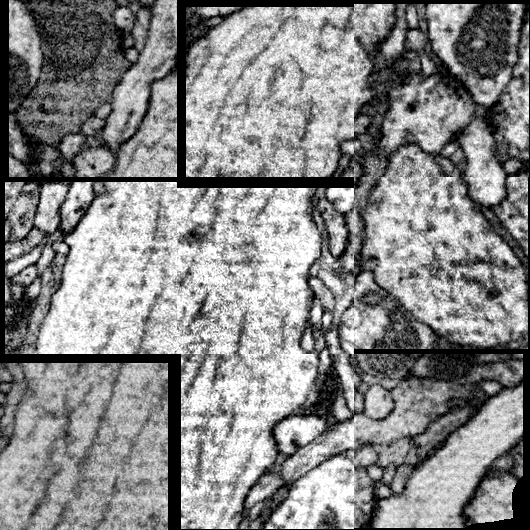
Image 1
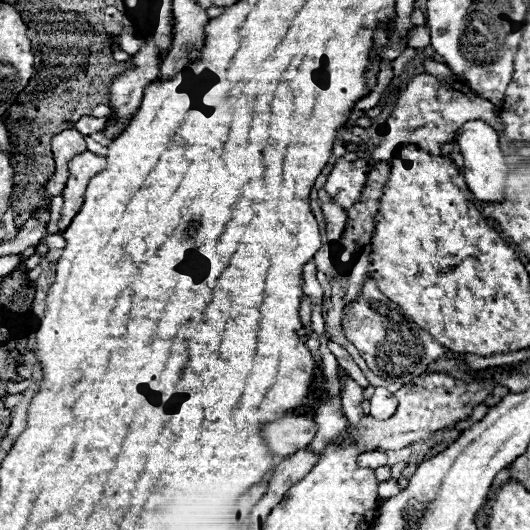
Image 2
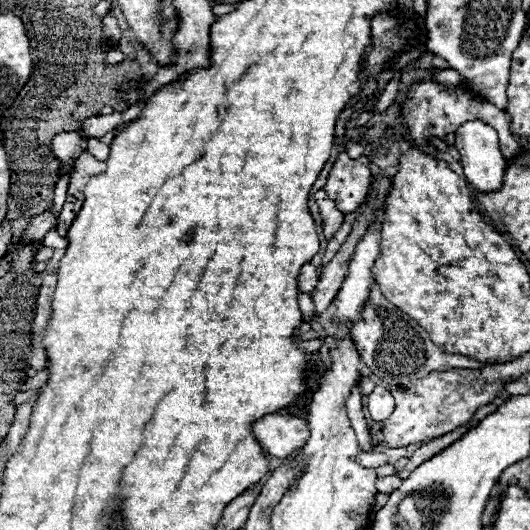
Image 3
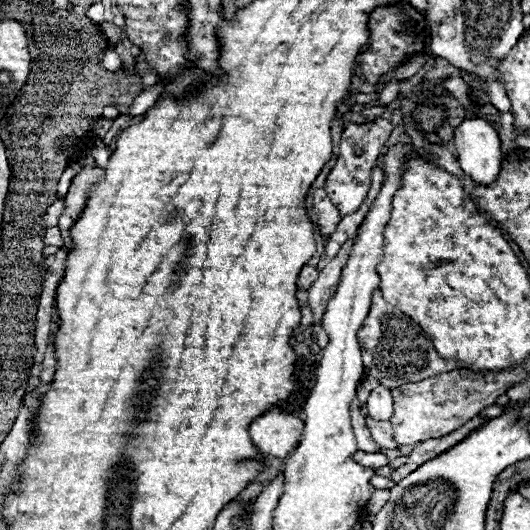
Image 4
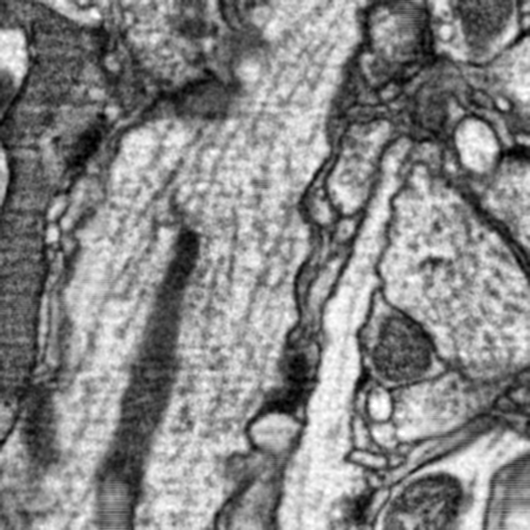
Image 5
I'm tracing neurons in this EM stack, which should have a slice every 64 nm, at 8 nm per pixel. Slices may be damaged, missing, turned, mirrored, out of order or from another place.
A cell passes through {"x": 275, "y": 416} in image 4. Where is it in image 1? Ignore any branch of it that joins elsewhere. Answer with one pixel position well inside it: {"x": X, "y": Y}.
{"x": 294, "y": 433}

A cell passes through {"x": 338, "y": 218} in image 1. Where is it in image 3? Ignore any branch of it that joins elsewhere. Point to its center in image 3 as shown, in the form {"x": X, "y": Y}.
{"x": 333, "y": 219}

